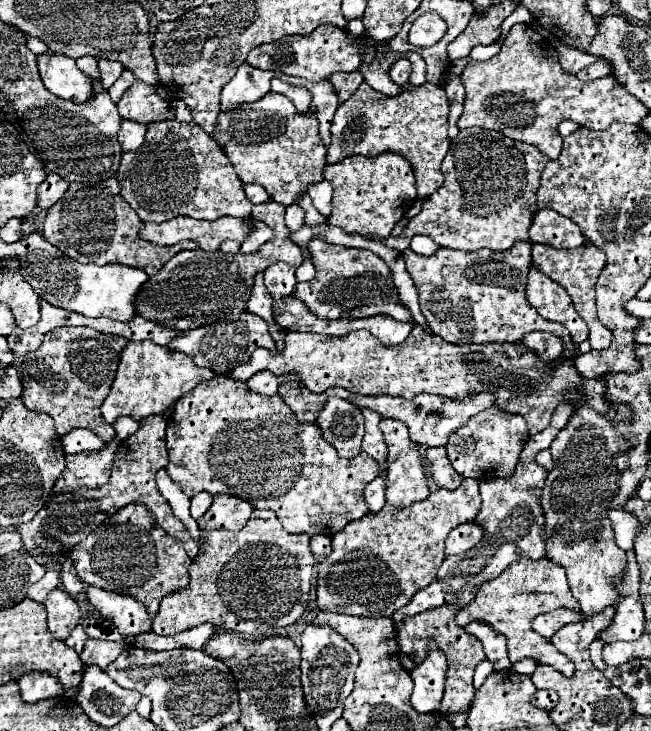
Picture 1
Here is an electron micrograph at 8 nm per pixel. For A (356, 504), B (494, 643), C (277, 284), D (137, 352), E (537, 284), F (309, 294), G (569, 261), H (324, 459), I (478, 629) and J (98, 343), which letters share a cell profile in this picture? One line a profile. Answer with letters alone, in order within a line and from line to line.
A H
B I
C
D
E
F
G
J

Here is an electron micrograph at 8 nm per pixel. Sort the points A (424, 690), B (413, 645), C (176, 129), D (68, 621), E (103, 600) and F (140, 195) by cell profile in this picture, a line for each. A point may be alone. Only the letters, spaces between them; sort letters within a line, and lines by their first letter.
A
B
C F
D
E

